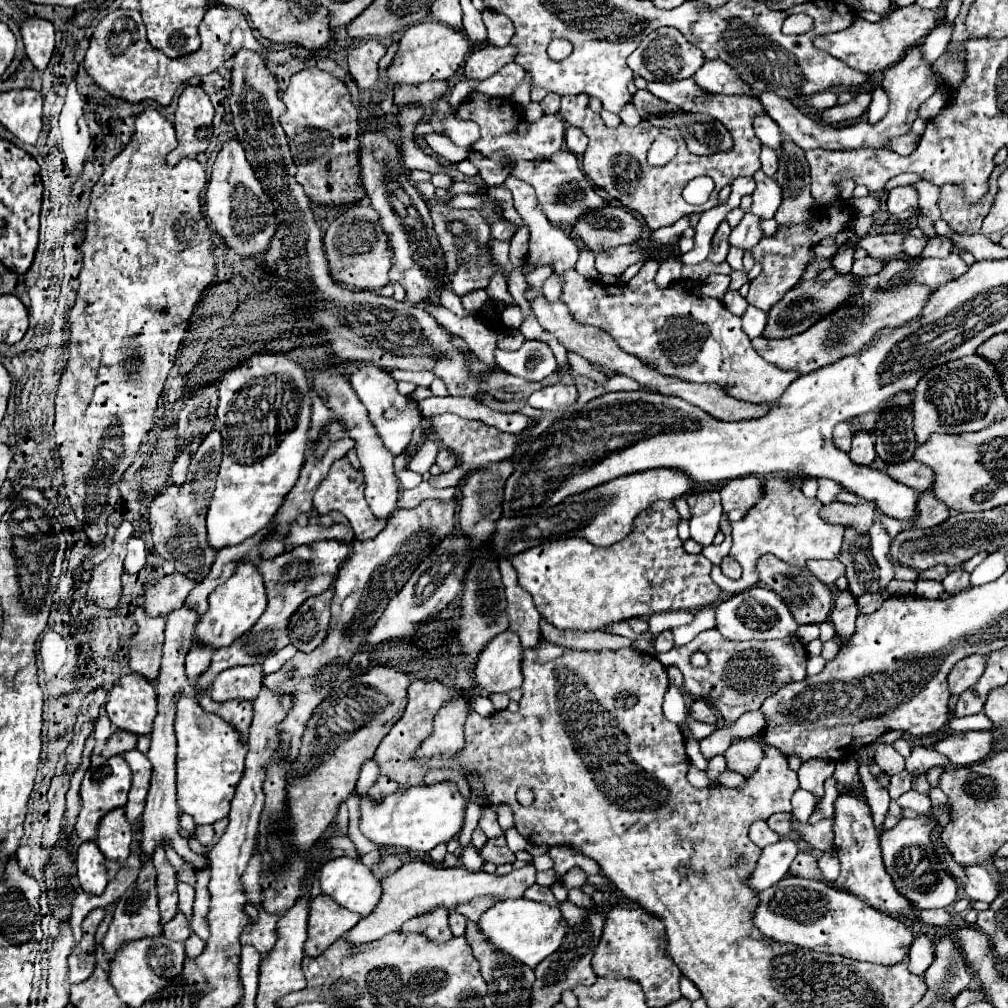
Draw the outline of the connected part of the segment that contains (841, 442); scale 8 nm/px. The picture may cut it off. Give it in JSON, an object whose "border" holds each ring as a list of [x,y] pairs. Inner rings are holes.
{"border":[[[839,423],[834,427],[832,440],[834,445],[844,451],[850,453],[850,443],[852,443],[852,435],[850,435],[850,425],[848,423]]]}

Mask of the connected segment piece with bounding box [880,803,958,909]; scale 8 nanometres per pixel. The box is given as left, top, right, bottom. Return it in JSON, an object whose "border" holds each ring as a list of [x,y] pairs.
{"border":[[[946,803],[946,809],[942,813],[936,813],[936,815],[926,813],[916,819],[902,819],[896,827],[880,835],[880,847],[882,847],[882,857],[884,857],[888,875],[892,877],[898,893],[904,895],[920,909],[948,907],[958,897],[956,879],[948,871],[940,869],[938,857],[934,853],[934,841],[932,841],[934,827],[946,823],[948,819],[950,819],[950,805]]]}

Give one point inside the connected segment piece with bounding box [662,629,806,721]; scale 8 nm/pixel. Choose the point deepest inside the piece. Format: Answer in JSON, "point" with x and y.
{"point":[728,661]}

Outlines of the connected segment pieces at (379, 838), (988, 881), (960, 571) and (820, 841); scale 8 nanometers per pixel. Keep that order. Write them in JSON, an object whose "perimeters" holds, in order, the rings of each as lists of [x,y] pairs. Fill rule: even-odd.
{"perimeters":[[[[442,781],[432,785],[414,785],[406,793],[394,793],[380,803],[362,799],[360,805],[360,829],[378,847],[408,847],[414,851],[430,851],[440,843],[448,843],[460,835],[464,825],[468,801],[460,795],[454,781]]],[[[974,865],[974,867],[966,867],[966,881],[964,881],[964,895],[970,899],[970,901],[986,901],[986,903],[992,903],[998,893],[1002,891],[1000,883],[980,865]]],[[[958,567],[942,581],[946,591],[964,591],[970,587],[970,573],[964,571],[964,567]]],[[[791,814],[792,827],[798,833],[800,839],[804,839],[806,843],[810,843],[812,847],[823,852],[832,850],[834,831],[832,831],[832,819],[820,819],[818,823],[810,825],[810,823],[799,823]]]]}

